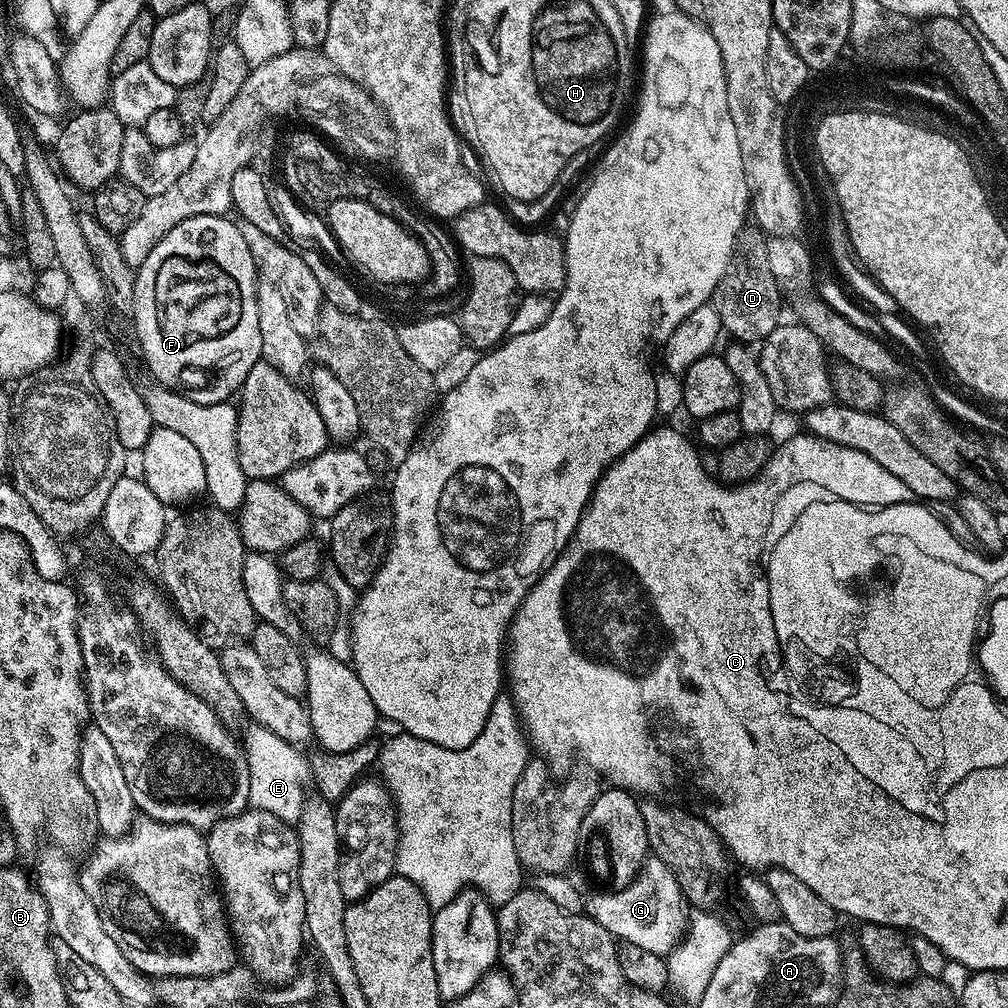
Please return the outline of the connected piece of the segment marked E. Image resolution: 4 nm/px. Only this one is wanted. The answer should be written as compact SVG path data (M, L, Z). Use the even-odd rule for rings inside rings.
M255 722L242 735L244 753L248 756L250 770L249 805L257 812L274 814L284 824L299 825L306 807L304 787L310 784L309 761L303 756L301 749L295 744L287 744L274 730L266 730L266 726Z

